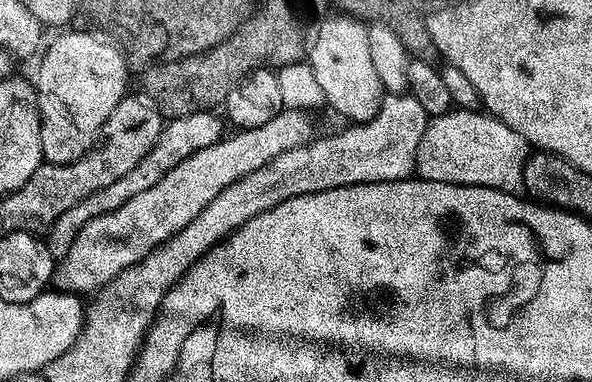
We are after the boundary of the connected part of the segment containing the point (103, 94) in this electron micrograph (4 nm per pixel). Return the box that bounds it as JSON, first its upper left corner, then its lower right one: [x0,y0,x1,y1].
[34,34,128,165]

